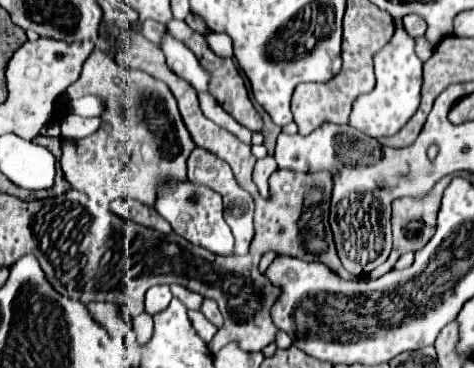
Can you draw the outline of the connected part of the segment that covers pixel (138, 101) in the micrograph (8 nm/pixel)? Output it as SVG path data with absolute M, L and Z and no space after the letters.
M95 48L87 58L87 62L83 64L81 78L63 92L63 100L65 102L75 100L85 94L99 96L105 106L101 114L103 124L95 134L83 140L62 138L60 122L56 118L47 121L40 130L40 135L61 138L61 148L63 148L61 166L65 172L65 180L71 184L71 188L81 190L89 198L99 202L96 204L95 201L93 204L95 206L92 208L93 214L99 214L101 208L110 210L109 202L111 202L110 211L115 212L117 216L131 222L139 222L141 226L153 228L157 232L169 234L171 232L169 222L163 220L157 214L157 210L147 204L153 204L155 188L159 186L163 176L171 180L187 180L185 162L195 148L179 116L177 102L171 90L167 88L165 82L155 80L147 72L119 66L111 56Z

